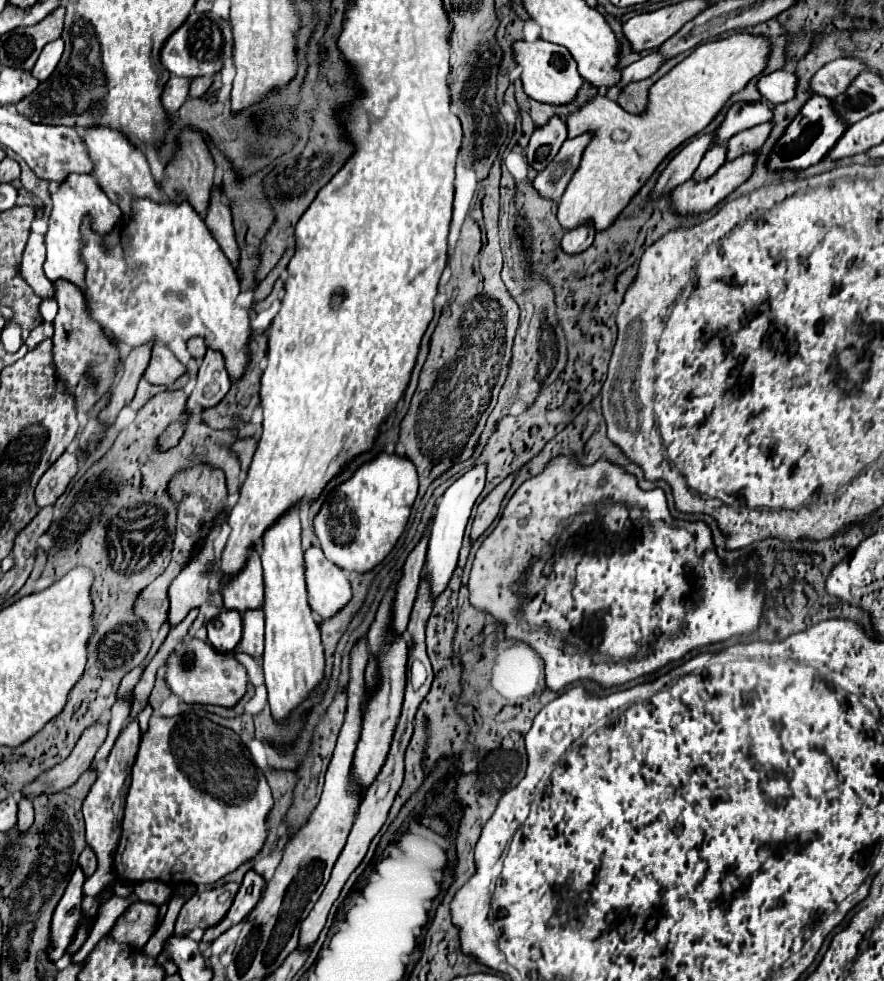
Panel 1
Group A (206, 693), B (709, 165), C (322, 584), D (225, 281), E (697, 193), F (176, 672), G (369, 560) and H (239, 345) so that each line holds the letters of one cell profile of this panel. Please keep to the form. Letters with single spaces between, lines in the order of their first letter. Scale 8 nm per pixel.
A F
B
C
D H
E
G

